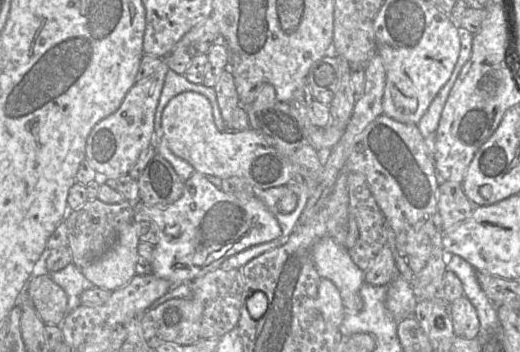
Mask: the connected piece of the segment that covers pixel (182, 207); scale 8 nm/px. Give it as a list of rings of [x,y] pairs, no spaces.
[[[198,172],[185,181],[182,196],[172,204],[149,206],[141,201],[133,203],[134,220],[154,223],[158,234],[148,271],[172,285],[190,283],[220,268],[229,257],[281,236],[277,218],[258,197],[238,198],[228,194]]]

